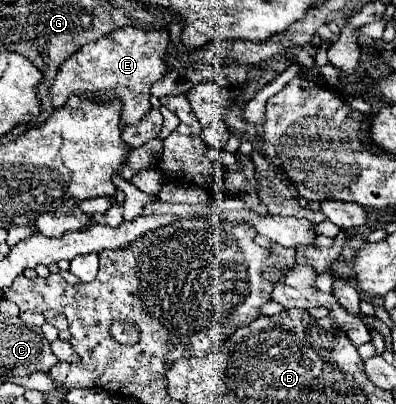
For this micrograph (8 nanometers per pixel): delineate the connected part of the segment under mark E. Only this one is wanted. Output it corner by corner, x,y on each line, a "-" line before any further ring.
121,28
103,36
97,42
85,44
81,50
71,54
59,68
51,88
49,98
55,108
61,108
69,96
79,94
87,98
105,98
105,100
121,100
121,128
137,124
151,110
149,90
151,84
165,76
165,50
169,44
167,30
137,30
137,28

